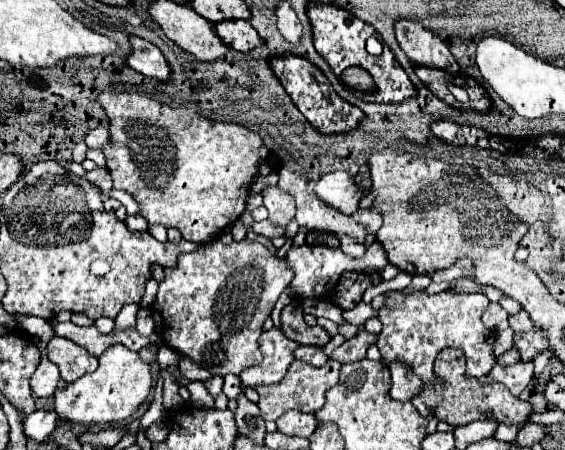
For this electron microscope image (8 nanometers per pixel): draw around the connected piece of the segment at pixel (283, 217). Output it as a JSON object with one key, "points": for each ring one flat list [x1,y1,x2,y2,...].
{"points":[[267,186,263,192,265,208,269,210,269,220,277,226,287,226,295,216,295,200,291,194,279,190,279,186]]}

